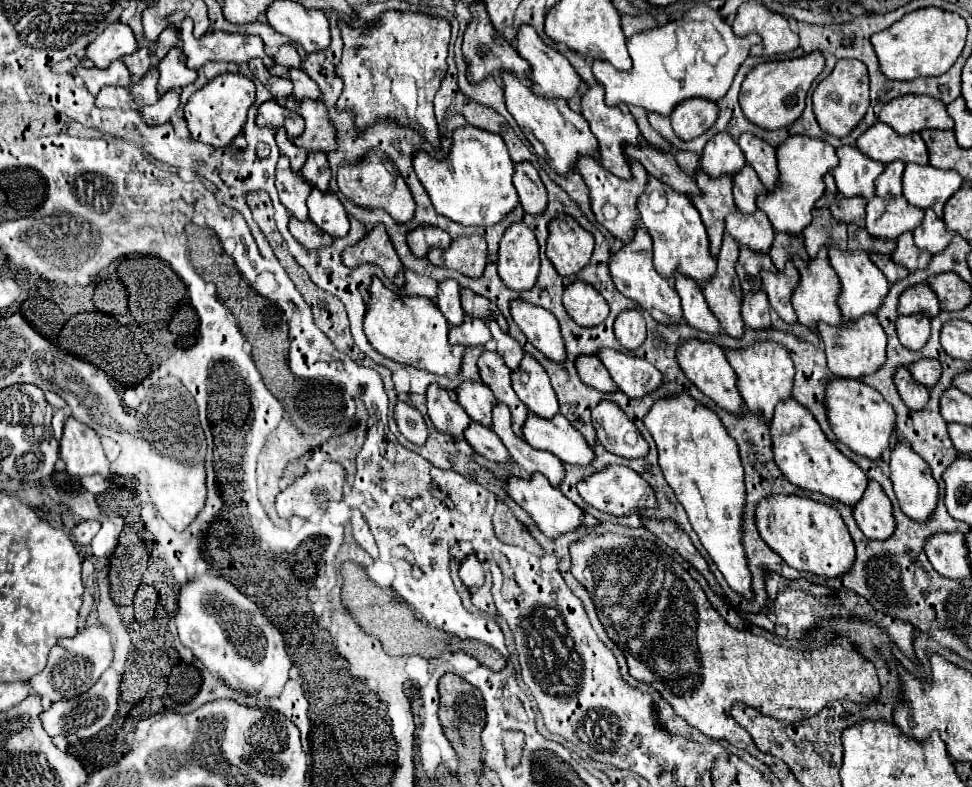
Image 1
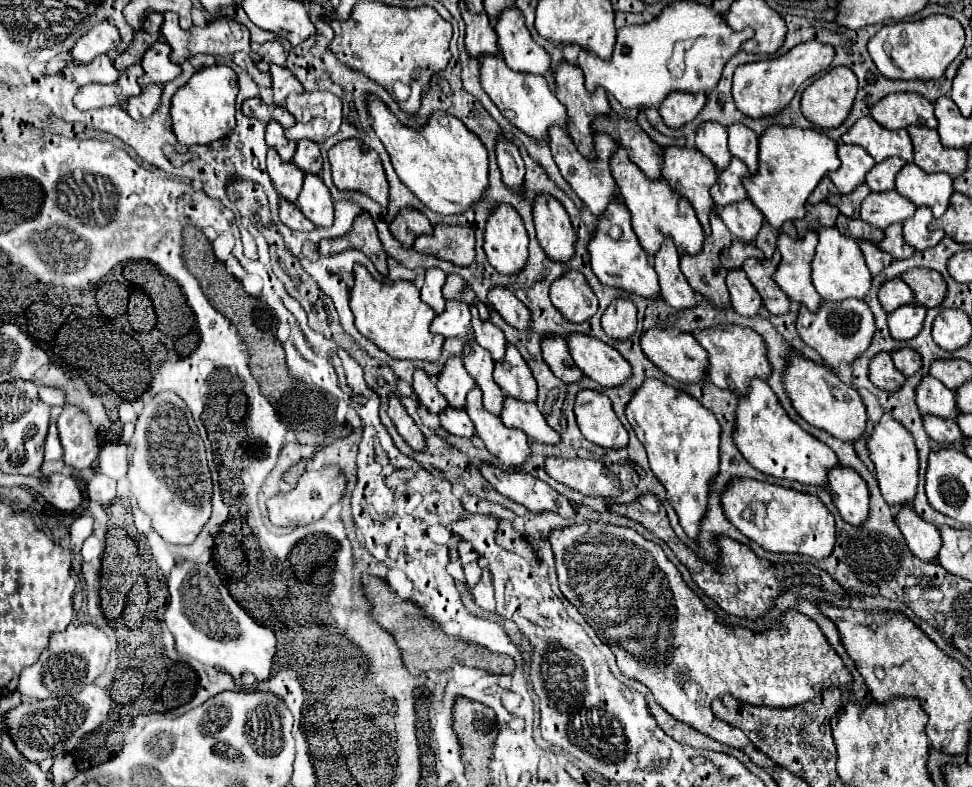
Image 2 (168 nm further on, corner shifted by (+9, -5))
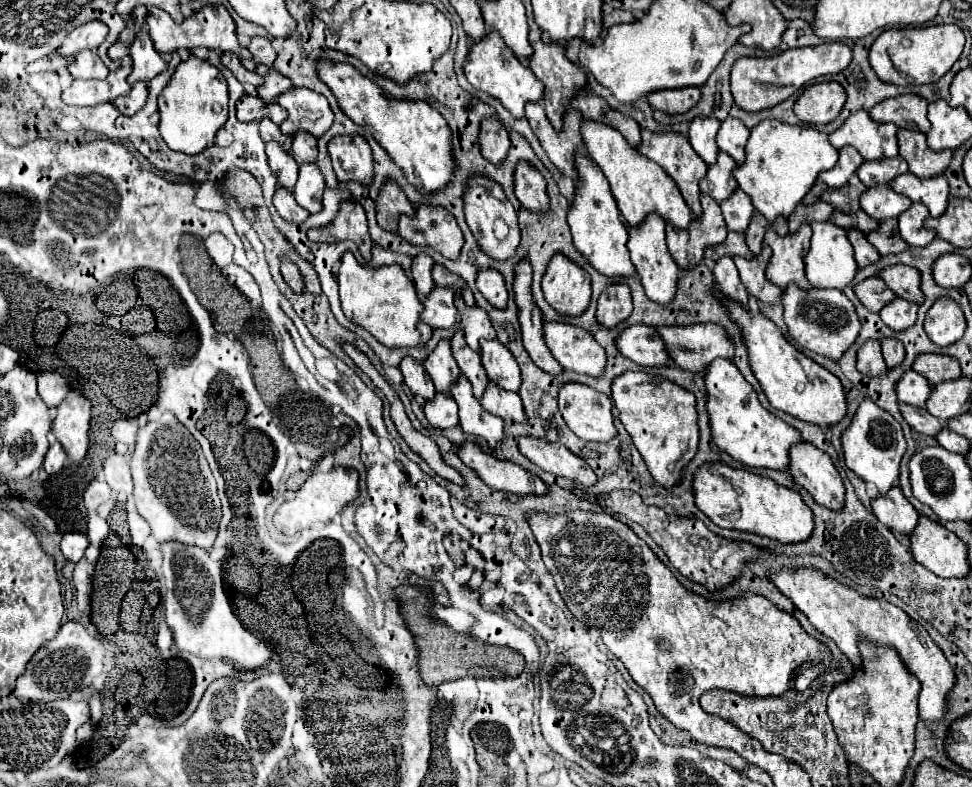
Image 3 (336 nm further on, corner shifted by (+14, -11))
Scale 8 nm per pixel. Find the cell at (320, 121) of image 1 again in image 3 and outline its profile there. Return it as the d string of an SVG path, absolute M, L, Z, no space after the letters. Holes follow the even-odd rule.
M290 89L282 93L276 103L288 111L288 119L280 125L282 133L286 135L306 131L318 139L326 129L332 127L334 113L328 105L328 99L320 93L310 89Z

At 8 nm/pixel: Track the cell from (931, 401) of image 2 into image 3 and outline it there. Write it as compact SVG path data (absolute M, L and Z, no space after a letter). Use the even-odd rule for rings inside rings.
M916 371L904 373L904 377L896 385L896 393L898 393L900 403L922 407L922 409L926 405L926 399L930 397L930 391L932 391L930 383L922 375L918 375Z

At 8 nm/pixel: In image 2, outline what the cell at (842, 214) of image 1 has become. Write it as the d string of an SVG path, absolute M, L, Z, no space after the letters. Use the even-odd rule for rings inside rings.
M861 183L855 191L851 191L851 193L847 193L847 195L841 195L841 193L829 195L825 201L831 203L831 205L837 205L843 215L847 215L847 217L851 217L851 219L857 219L857 217L859 217L859 205L861 205L861 201L863 201L869 193L871 193L871 189L869 189L865 183Z

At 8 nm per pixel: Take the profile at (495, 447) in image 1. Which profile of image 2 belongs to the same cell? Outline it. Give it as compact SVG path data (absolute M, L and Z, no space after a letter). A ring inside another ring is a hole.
M449 405L443 409L443 413L439 413L439 419L441 419L441 425L457 437L473 437L475 435L475 429L471 429L471 419L467 417L465 409L455 409Z

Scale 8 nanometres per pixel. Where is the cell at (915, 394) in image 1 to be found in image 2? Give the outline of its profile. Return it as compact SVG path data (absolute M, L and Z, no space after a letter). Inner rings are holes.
M879 353L869 363L869 379L879 389L899 389L899 385L905 383L905 375L899 373L891 361L889 353Z

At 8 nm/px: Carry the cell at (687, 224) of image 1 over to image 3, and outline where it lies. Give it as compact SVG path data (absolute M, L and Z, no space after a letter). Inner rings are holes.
M584 121L582 137L586 141L586 149L588 149L590 157L606 175L612 195L618 203L618 209L630 227L638 227L652 213L658 213L666 223L670 223L678 229L690 227L692 211L688 209L686 201L682 199L682 193L678 191L676 183L664 173L662 167L658 167L654 161L642 157L636 149L628 147L624 137L610 125Z

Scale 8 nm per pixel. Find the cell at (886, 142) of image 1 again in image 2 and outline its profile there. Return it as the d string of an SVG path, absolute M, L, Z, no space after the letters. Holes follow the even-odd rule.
M869 115L857 119L841 141L861 145L877 163L887 157L901 157L909 163L913 161L913 145L907 129L885 129Z

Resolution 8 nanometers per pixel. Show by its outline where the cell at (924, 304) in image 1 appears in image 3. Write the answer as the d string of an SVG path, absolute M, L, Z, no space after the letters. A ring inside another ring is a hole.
M870 277L862 283L858 283L854 287L856 297L860 299L860 303L872 311L872 313L880 313L882 307L886 307L892 299L896 299L896 295L886 287L886 283L880 277Z

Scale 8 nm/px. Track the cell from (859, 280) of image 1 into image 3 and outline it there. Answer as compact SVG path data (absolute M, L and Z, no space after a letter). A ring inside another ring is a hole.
M826 221L826 223L812 223L810 225L814 235L812 235L812 245L804 257L806 263L806 277L814 289L844 289L846 285L852 283L858 265L852 255L852 245L848 241L848 235L842 227Z

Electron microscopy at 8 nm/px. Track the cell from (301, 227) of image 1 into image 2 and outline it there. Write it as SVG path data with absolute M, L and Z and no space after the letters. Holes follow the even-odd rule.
M281 199L281 203L279 203L279 217L289 229L311 231L315 227L315 225L311 225L311 221L301 213L301 209L295 203L285 201L285 199Z

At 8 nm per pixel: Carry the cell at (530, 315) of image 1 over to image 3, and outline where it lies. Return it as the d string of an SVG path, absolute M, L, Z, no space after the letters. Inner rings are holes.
M482 269L482 271L478 273L476 287L478 287L478 291L486 297L486 301L488 301L492 307L506 309L508 291L506 291L504 279L502 279L502 275L500 275L498 271L494 271L494 269Z

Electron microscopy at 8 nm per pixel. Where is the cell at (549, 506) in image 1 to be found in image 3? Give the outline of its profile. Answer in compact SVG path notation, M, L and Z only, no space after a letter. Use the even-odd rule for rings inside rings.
M466 443L460 447L458 457L468 465L476 475L492 489L496 491L506 491L514 495L538 495L544 497L548 493L548 485L522 469L516 463L510 461L500 461L488 453L484 453L478 445Z

